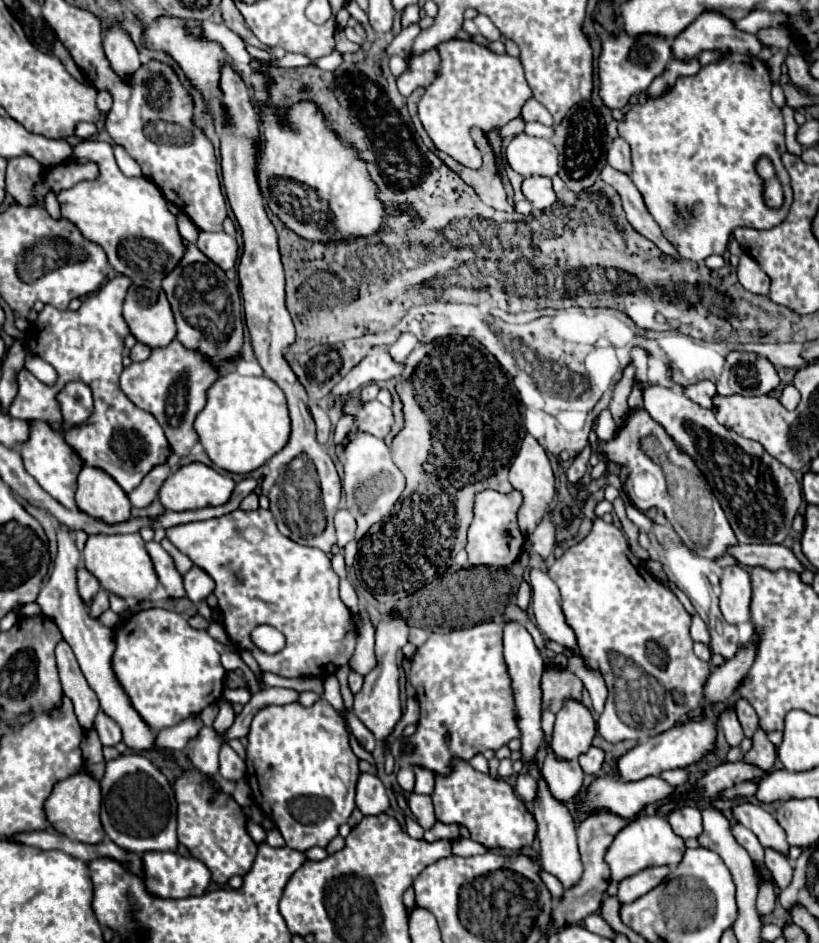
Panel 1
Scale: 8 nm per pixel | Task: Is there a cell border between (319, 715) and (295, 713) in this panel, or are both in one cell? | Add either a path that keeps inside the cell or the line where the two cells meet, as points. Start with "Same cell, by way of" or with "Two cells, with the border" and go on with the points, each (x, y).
Same cell, by way of (307, 720)

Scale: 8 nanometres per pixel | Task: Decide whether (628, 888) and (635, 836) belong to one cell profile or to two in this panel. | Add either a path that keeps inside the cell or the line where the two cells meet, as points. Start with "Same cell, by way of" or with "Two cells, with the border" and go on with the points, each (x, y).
Two cells, with the border (619, 883), (623, 879), (636, 875), (639, 871), (649, 867), (667, 866), (672, 868)

